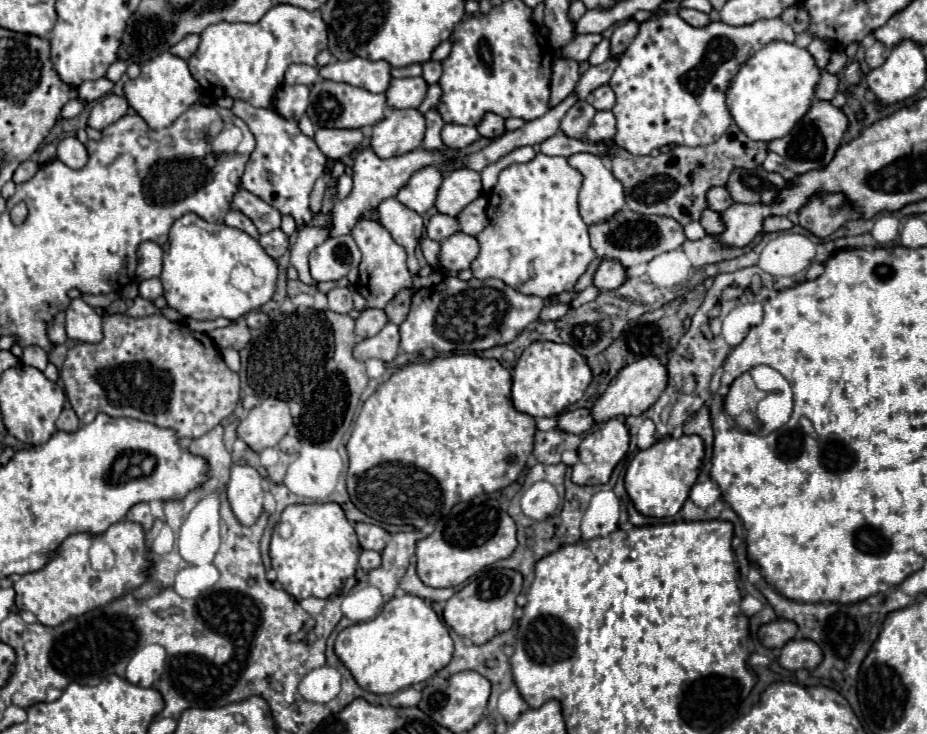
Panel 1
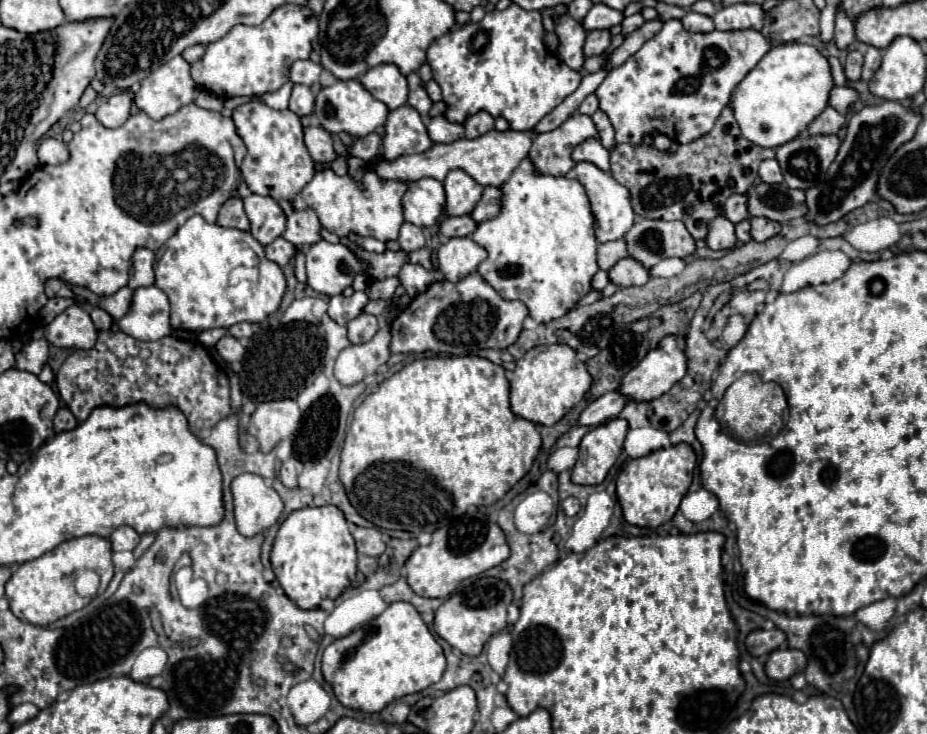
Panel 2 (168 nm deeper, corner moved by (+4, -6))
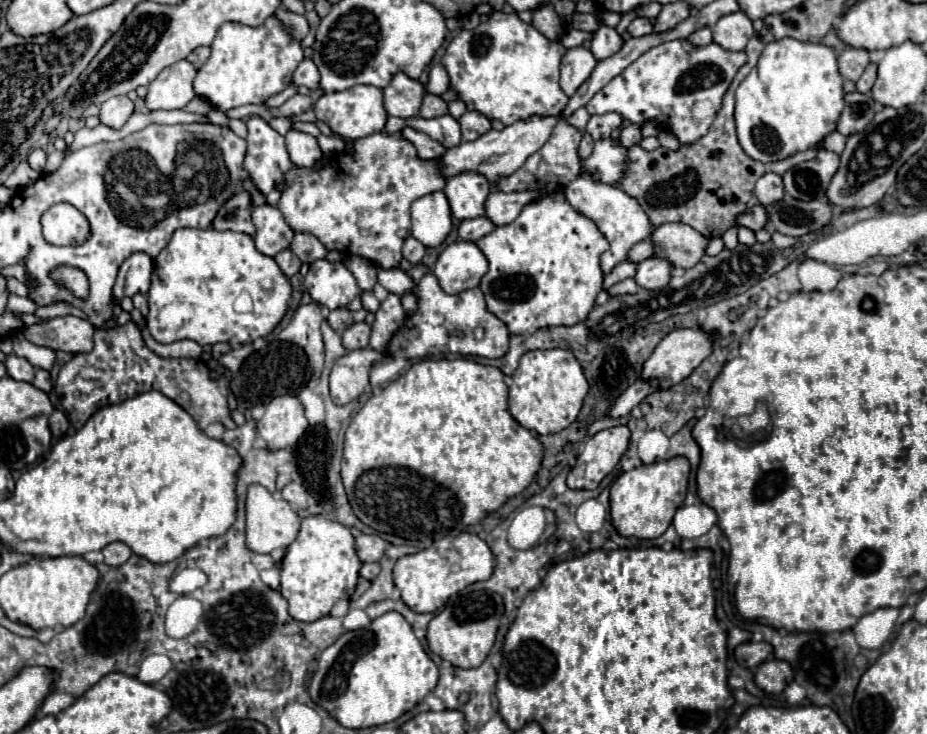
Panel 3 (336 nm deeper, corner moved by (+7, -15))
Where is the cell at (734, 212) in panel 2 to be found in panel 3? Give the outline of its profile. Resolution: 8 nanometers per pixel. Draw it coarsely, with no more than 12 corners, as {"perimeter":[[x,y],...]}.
{"perimeter":[[755,205],[739,217],[739,225],[751,231],[767,227],[763,205]]}

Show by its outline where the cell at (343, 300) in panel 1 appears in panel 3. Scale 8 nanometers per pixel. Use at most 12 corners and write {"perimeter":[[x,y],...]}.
{"perimeter":[[341,307],[329,313],[327,323],[345,331],[363,321],[365,309],[349,311]]}

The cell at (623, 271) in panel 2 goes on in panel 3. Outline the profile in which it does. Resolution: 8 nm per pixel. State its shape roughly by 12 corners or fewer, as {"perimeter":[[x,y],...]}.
{"perimeter":[[649,257],[639,263],[635,281],[645,289],[669,283],[673,265]]}

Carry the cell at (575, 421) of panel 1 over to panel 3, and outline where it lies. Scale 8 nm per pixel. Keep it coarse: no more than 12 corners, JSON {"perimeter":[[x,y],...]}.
{"perimeter":[[639,377],[613,403],[609,417],[623,417],[651,393]]}

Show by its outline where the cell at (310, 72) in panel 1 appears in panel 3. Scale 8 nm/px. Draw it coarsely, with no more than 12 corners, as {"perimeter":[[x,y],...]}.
{"perimeter":[[303,59],[293,73],[293,83],[309,91],[319,87],[313,59]]}

